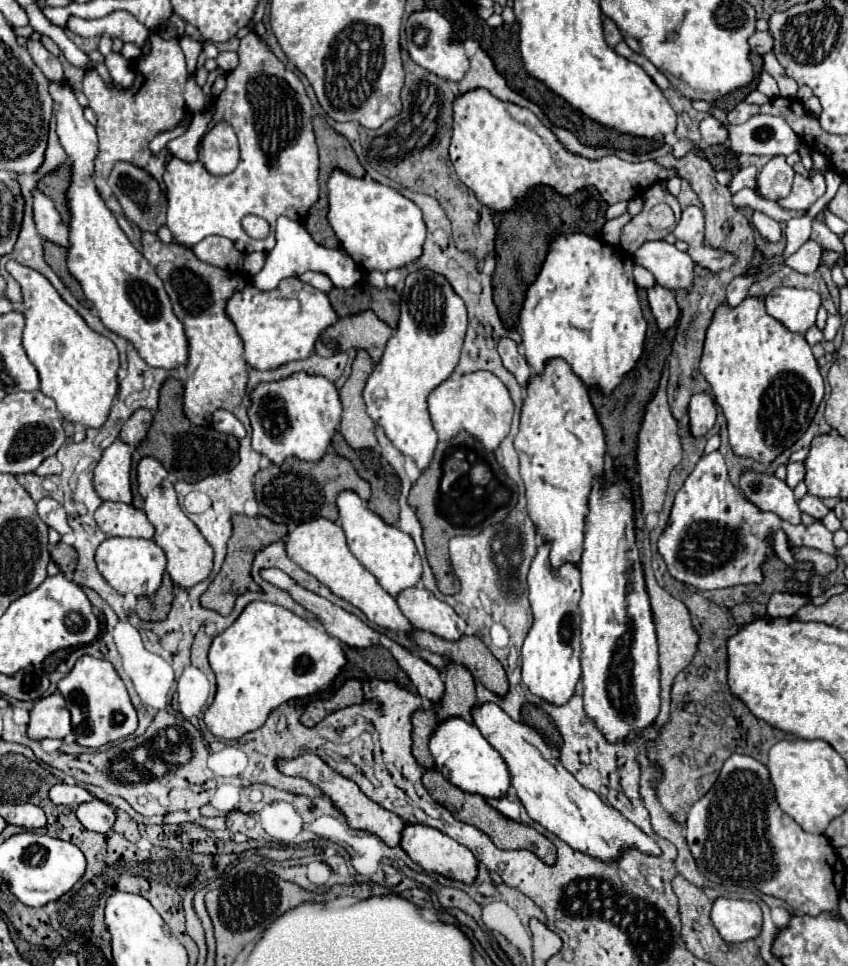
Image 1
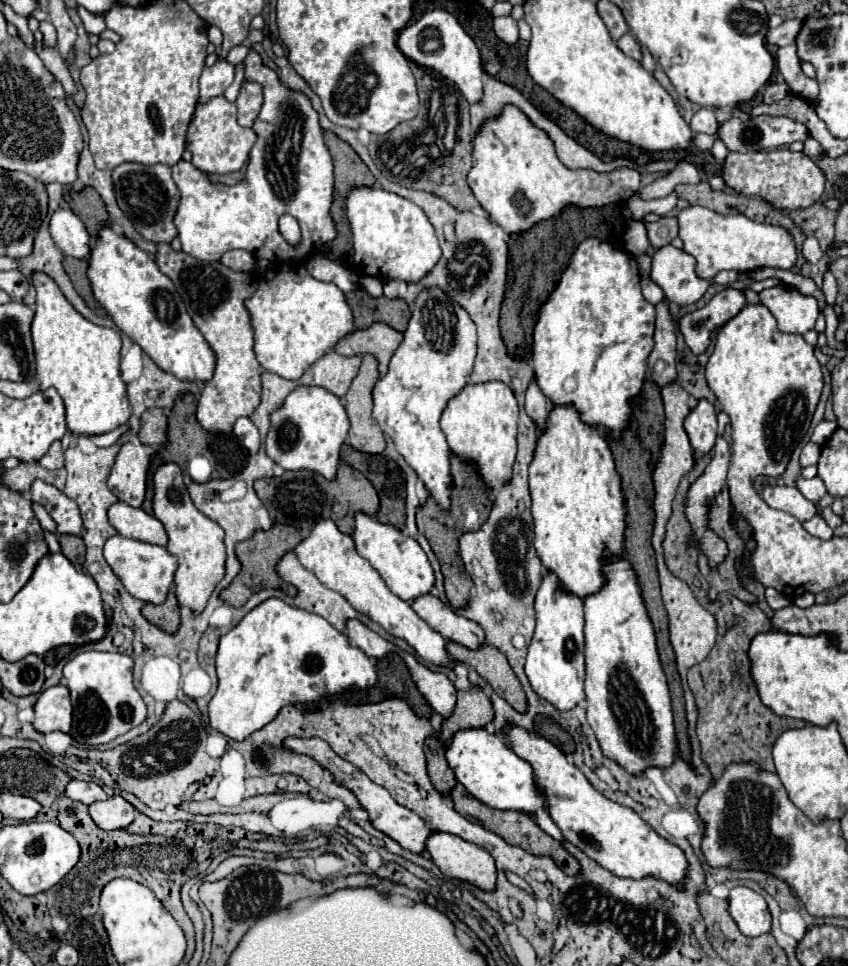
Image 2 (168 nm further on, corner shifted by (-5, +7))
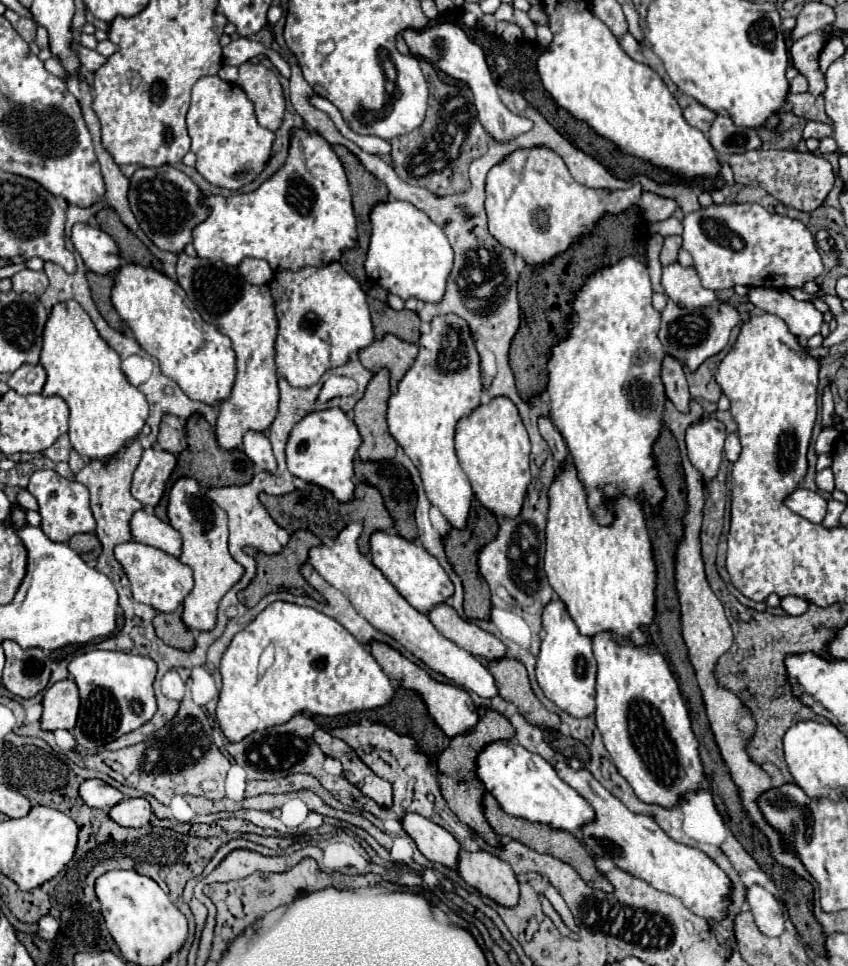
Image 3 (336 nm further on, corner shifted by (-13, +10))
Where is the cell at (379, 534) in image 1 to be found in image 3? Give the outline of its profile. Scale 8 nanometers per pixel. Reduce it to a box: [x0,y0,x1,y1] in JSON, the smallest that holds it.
[370,531,454,613]

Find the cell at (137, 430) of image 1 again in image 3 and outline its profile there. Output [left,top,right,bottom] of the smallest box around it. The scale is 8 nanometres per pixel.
[158,415,186,455]

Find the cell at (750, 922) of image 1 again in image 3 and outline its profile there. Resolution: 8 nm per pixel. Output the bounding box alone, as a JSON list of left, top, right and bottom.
[746,885,784,937]

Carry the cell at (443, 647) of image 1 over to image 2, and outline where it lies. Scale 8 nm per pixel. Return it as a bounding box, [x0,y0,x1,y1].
[448,642,526,714]

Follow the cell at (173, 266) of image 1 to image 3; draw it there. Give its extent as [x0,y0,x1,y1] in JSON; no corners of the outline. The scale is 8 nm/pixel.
[176,251,278,449]

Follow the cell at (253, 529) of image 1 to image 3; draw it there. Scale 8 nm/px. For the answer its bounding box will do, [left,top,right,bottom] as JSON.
[238,529,324,607]

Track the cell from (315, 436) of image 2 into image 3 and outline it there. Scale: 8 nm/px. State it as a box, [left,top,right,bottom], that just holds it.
[286,407,360,501]

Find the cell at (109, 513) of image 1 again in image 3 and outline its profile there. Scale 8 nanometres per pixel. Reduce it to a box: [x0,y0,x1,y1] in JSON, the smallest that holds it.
[130,509,182,557]

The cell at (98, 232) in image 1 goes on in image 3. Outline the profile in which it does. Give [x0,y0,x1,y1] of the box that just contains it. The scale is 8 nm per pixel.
[112,263,236,405]

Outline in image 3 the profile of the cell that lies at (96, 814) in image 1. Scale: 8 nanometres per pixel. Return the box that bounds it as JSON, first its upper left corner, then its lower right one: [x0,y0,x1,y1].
[108,799,152,827]

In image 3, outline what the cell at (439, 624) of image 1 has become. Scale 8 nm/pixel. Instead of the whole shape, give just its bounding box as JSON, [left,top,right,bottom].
[428,603,506,659]

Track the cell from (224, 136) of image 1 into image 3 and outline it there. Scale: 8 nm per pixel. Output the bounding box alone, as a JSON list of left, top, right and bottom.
[186,77,274,189]

